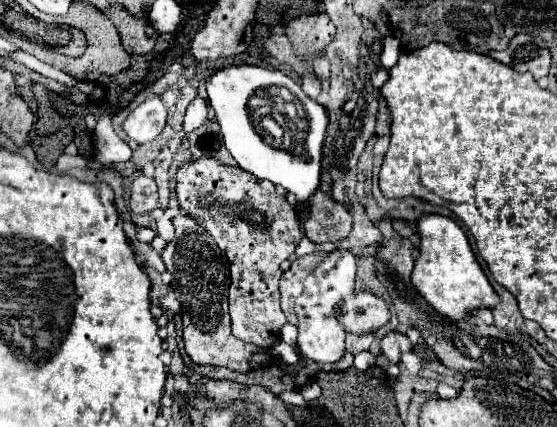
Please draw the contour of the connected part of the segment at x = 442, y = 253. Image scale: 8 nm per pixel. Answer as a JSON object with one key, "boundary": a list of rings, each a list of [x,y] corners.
{"boundary":[[[422,215],[418,221],[418,235],[420,255],[414,263],[412,285],[430,307],[434,307],[440,315],[448,315],[452,321],[464,321],[476,309],[492,309],[498,305],[498,293],[492,289],[480,263],[476,261],[464,231],[452,219],[442,215]]]}

